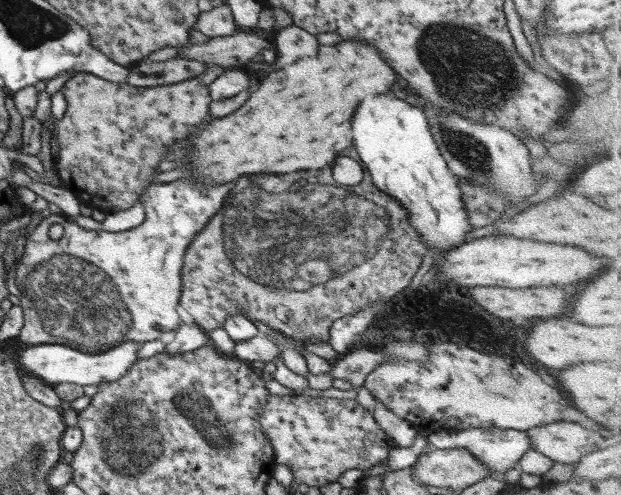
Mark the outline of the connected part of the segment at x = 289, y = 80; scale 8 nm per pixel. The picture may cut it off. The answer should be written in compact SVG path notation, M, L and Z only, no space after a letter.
M341 41L337 45L321 45L317 57L305 57L269 73L243 107L223 119L213 119L193 139L195 153L191 163L187 163L195 165L191 179L229 183L245 173L321 169L335 161L353 141L351 119L365 95L345 93L389 93L395 81L397 73L369 43Z

